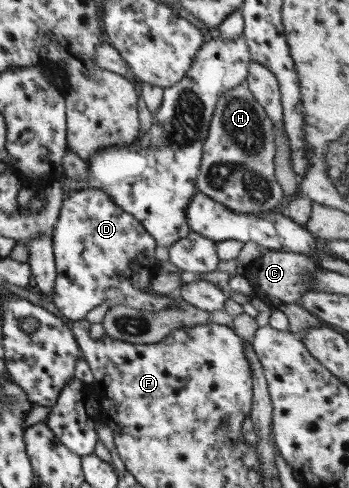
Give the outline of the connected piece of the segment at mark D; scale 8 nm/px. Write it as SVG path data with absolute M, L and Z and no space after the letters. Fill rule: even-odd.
M86 188L66 197L52 239L57 277L54 291L49 295L49 299L54 302L68 322L85 319L88 311L104 302L114 306L136 307L144 311L160 310L166 306L170 308L174 304L174 297L154 295L148 291L158 267L158 261L154 257L157 246L155 240L132 215L117 207L106 192L98 188Z

